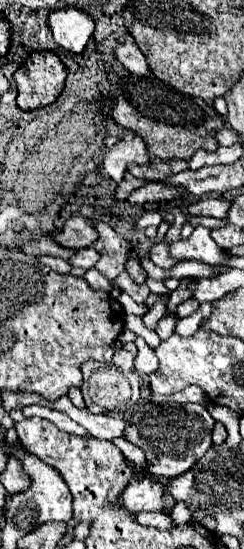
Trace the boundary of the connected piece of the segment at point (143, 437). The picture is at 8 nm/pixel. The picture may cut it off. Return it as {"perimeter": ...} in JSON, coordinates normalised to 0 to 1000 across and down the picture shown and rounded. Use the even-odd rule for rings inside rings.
{"perimeter":[[[602,732],[537,758],[537,776],[512,783],[512,798],[578,812],[602,827],[602,856],[643,867],[717,871],[766,860],[857,816],[865,816],[865,783],[881,765],[824,736],[725,740],[701,732],[627,736]]]}

